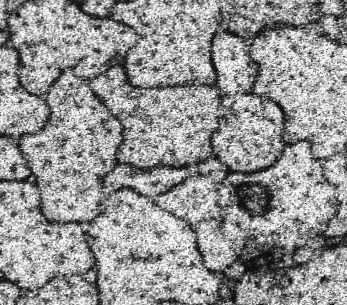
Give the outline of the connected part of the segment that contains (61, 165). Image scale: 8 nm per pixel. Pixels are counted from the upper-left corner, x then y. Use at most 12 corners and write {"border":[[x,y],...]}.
{"border":[[65,70],[19,150],[49,222],[93,222],[123,126]]}

